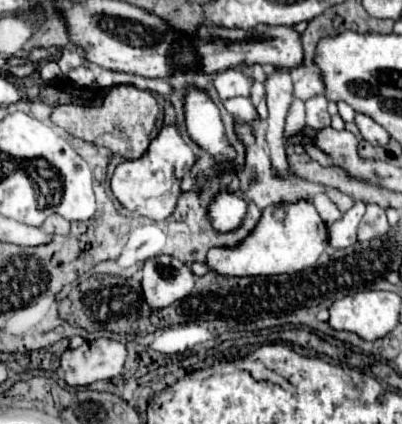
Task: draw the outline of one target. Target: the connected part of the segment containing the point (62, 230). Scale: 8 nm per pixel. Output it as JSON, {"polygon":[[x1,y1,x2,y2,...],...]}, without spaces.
{"polygon":[[50,216,46,222,44,222,44,232,48,234,58,234,58,236,68,236,70,232,70,222,64,220,62,216]]}

